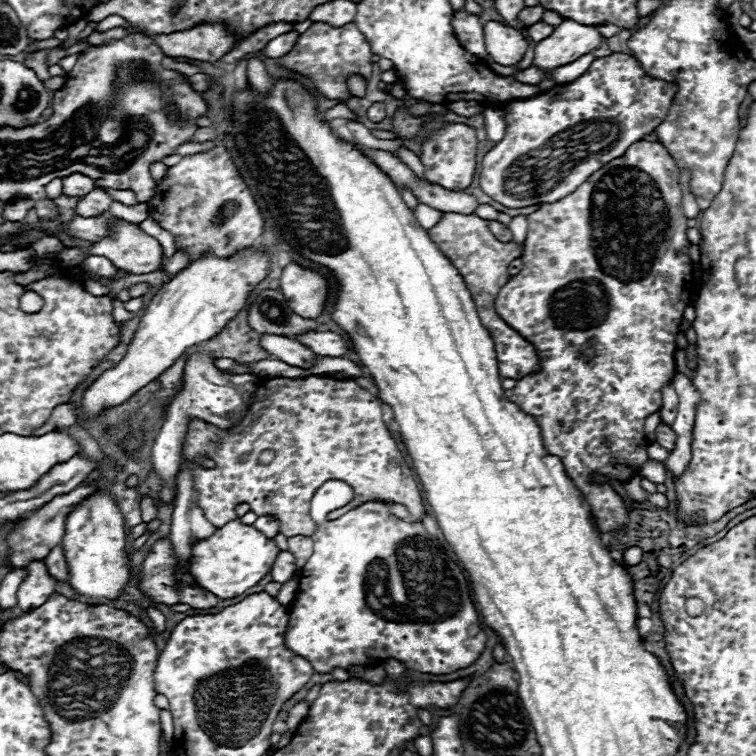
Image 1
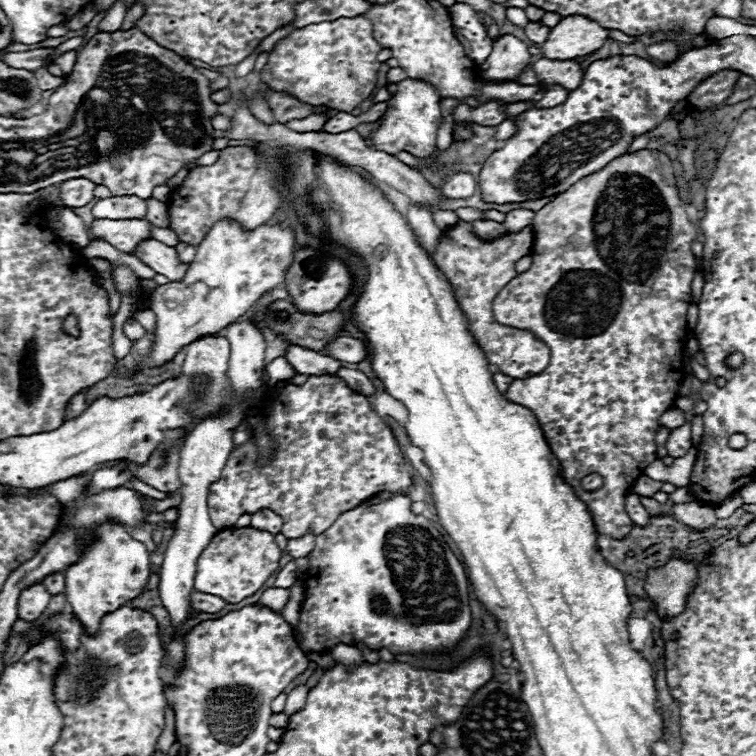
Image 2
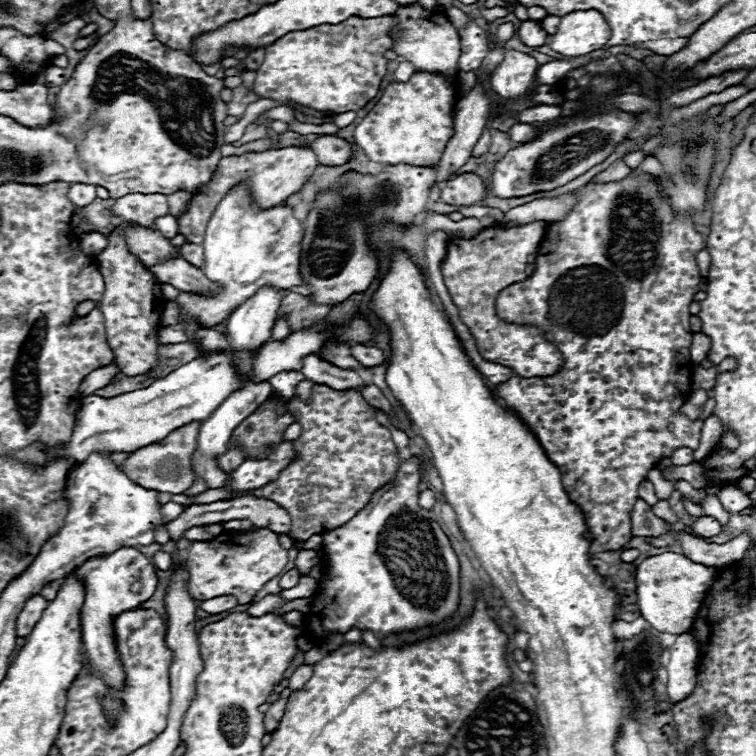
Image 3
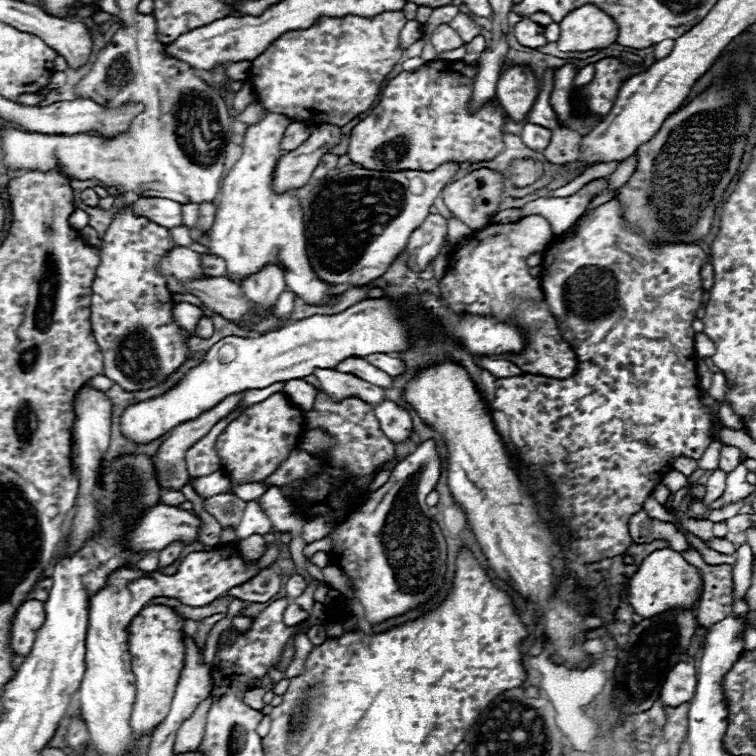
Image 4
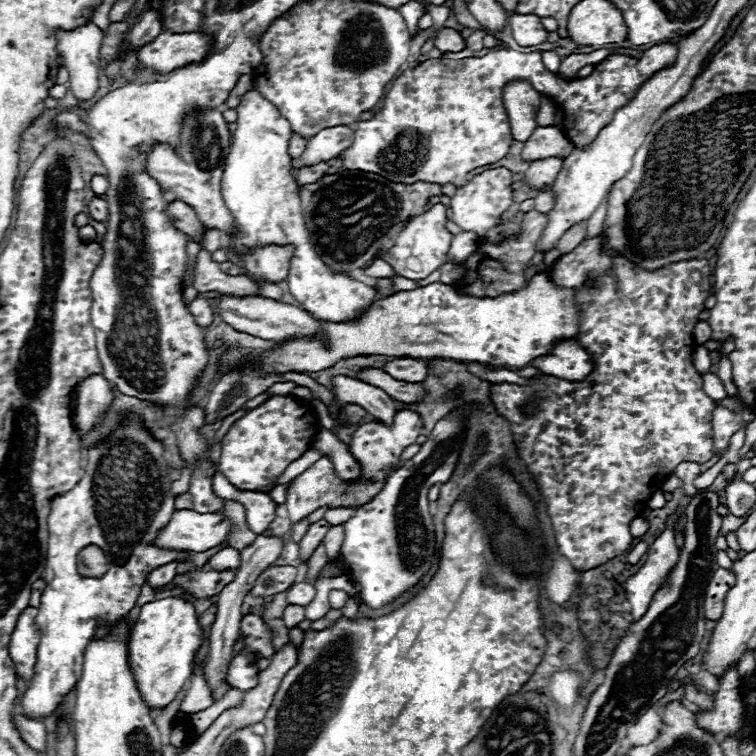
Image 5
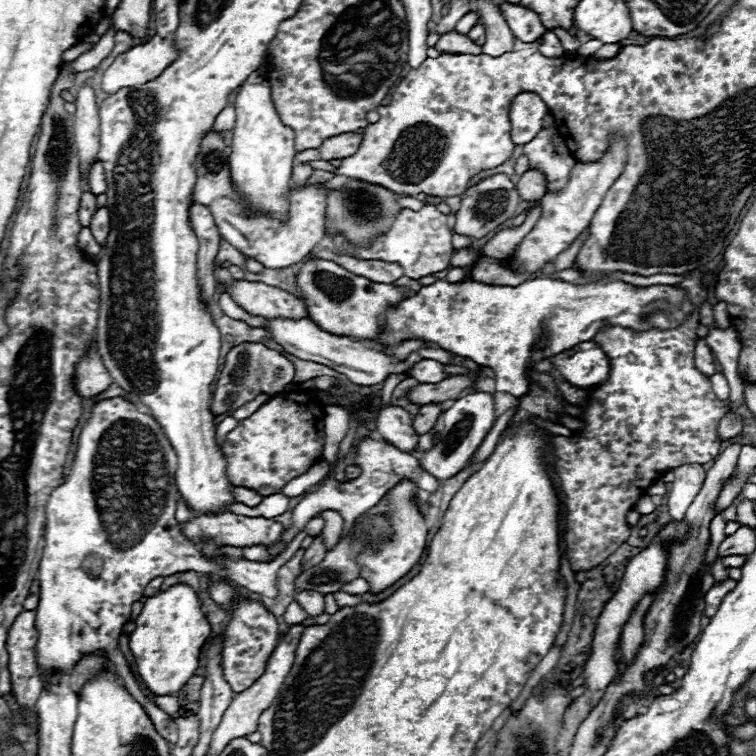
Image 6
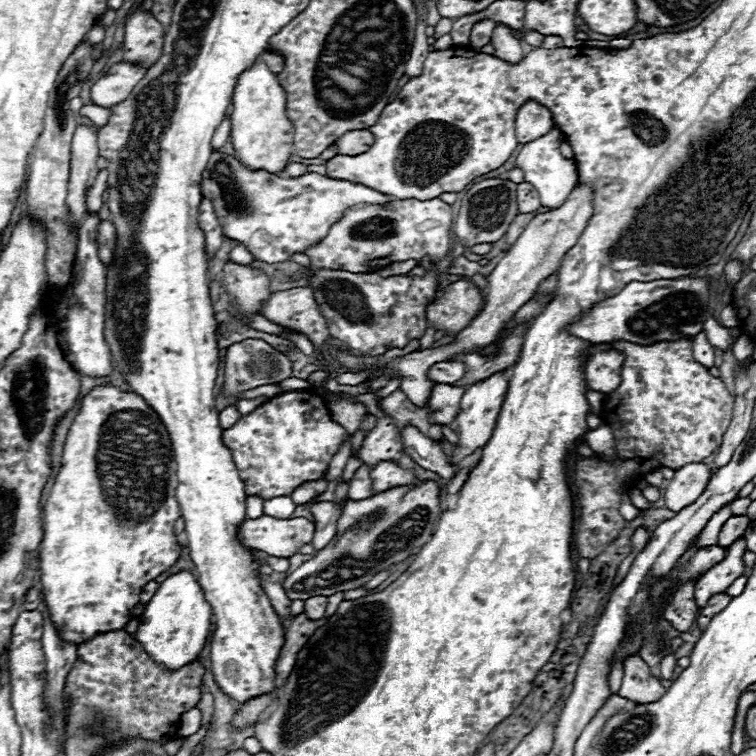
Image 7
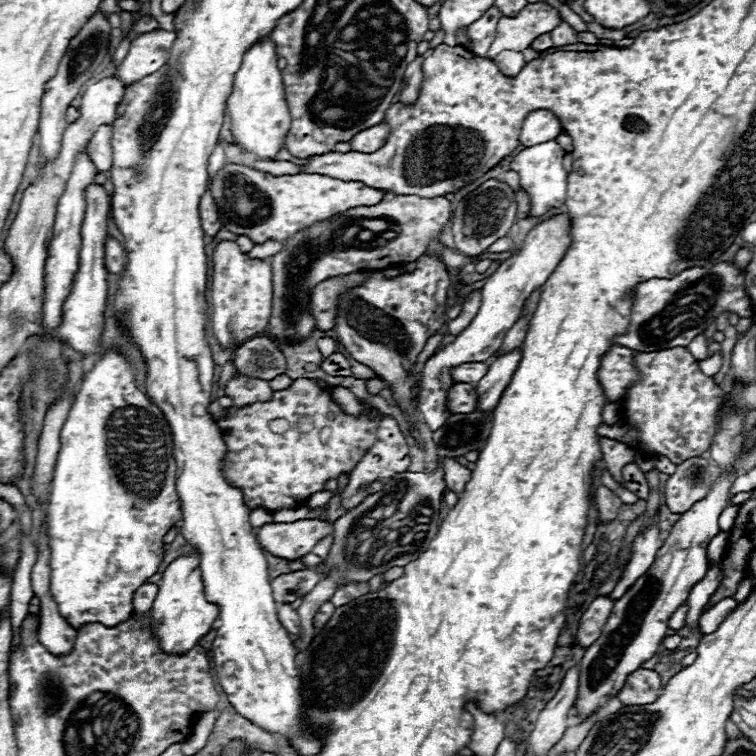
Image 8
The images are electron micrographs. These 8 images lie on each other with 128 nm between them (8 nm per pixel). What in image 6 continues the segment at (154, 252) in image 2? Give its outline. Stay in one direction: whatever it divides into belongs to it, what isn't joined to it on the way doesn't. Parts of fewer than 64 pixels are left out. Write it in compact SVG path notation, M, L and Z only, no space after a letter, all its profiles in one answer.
M270 318L270 320L266 320L266 324L268 324L268 332L272 334L272 340L276 344L280 344L286 352L290 352L290 354L294 354L296 358L302 358L302 360L326 364L326 366L334 368L336 372L344 374L350 382L362 384L362 386L378 384L378 382L386 380L388 374L404 374L406 370L412 368L414 362L420 360L418 354L412 354L406 362L396 362L394 358L390 358L390 356L386 356L378 350L368 350L364 346L364 342L360 342L360 340L350 340L348 336L336 336L336 334L322 330L310 318L300 318L300 320Z

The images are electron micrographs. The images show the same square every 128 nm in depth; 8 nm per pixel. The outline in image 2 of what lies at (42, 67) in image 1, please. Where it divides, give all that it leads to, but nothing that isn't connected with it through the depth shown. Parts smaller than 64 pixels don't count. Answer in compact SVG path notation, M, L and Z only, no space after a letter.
M36 48L36 50L28 50L28 52L8 52L6 56L2 56L2 60L12 66L12 68L24 68L24 70L40 70L42 66L50 64L50 54L54 52L54 48Z

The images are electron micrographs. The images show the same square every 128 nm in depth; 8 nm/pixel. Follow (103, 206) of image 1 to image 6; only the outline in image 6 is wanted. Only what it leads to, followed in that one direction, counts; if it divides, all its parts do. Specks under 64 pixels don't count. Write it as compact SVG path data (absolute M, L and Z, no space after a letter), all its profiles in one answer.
M192 204L190 208L190 224L198 238L198 286L202 290L202 300L208 300L216 294L216 278L214 278L214 258L220 246L220 234L212 220L212 214L206 206Z

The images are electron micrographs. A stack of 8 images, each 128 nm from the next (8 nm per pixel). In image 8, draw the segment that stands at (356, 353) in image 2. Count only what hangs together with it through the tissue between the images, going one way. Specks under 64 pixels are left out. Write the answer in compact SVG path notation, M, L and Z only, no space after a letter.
M472 362L472 364L460 364L452 368L452 380L454 382L478 382L488 372L488 362Z

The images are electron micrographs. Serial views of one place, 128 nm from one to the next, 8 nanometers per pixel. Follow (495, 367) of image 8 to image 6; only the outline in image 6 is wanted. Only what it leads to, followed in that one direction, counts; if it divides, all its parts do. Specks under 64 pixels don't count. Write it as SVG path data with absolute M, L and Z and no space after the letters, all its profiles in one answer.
M470 392L466 396L460 396L452 402L452 406L442 414L440 418L440 432L434 436L434 444L430 450L418 456L418 464L422 470L426 470L436 480L448 480L456 476L472 458L476 448L482 444L486 434L490 432L492 424L496 422L494 414L494 398L488 392Z

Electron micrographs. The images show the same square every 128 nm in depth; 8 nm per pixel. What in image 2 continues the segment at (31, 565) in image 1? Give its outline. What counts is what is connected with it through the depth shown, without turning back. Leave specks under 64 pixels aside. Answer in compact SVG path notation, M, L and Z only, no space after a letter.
M42 582L32 584L30 588L22 590L18 598L18 616L32 622L46 610L48 602L50 602L50 592L44 588L44 584Z

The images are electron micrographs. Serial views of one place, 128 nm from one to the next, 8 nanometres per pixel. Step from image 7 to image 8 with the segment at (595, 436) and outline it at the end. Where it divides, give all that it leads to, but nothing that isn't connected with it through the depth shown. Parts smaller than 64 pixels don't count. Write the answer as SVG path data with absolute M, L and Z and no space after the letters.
M600 438L598 440L600 444L600 452L602 452L602 460L604 460L604 466L608 468L608 472L612 474L612 478L624 488L624 478L622 478L622 468L630 462L634 462L634 448L624 444L624 442L618 442L618 440L612 440L612 438Z

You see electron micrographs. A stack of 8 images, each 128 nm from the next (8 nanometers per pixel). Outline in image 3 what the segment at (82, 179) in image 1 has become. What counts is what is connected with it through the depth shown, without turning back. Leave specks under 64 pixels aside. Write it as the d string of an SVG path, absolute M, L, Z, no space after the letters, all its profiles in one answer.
M70 184L68 188L68 200L72 200L72 204L76 204L76 208L84 208L88 204L92 204L96 198L96 186L92 184Z

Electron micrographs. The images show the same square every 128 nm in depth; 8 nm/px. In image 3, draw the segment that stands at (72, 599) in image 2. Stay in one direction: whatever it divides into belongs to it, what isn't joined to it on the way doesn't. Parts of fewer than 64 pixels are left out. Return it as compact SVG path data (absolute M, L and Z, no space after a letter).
M122 546L112 554L92 556L76 570L76 574L84 584L84 604L80 610L80 624L82 624L82 642L88 654L88 662L94 666L94 672L108 686L122 686L124 670L116 654L116 638L112 624L120 612L140 606L154 594L158 586L154 564L150 564L150 560L138 548Z

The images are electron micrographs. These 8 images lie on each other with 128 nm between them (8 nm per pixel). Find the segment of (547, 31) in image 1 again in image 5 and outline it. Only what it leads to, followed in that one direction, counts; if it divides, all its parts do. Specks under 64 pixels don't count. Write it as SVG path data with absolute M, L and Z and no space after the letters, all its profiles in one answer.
M512 14L510 16L512 36L520 46L536 46L546 42L548 32L540 24L540 18L534 14Z

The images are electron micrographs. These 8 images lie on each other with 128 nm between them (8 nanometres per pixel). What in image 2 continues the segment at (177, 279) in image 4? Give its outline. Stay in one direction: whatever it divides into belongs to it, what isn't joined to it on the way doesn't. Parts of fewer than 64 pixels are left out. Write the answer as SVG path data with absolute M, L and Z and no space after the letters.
M96 218L90 226L92 238L108 240L120 252L132 252L142 240L150 238L148 220L108 220Z

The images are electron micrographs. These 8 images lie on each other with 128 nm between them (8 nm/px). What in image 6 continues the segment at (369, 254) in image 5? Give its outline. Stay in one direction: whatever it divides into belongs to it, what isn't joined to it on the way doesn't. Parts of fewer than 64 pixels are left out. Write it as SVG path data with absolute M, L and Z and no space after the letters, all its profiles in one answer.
M348 178L342 188L328 190L326 194L326 238L334 238L340 232L352 246L370 244L374 236L386 234L394 218L400 214L402 206L398 204L398 198L402 196L390 192L380 184L368 184L364 180Z

